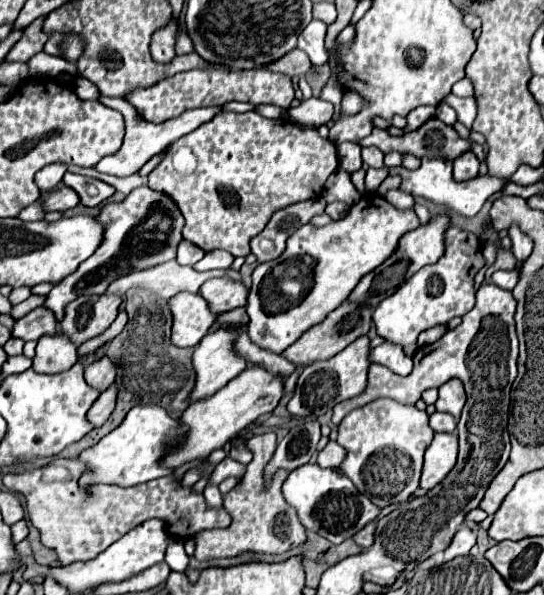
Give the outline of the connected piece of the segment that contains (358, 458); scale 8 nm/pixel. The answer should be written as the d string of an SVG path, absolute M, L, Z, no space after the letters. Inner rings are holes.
M377 399L343 417L343 421L339 425L337 443L347 449L347 459L341 463L341 471L345 475L349 475L349 479L355 483L355 487L363 495L369 495L369 499L377 507L401 503L409 495L419 491L423 453L429 447L429 443L433 441L433 429L427 425L427 419L429 419L429 415L425 411L419 411L415 405L403 405L393 399Z

